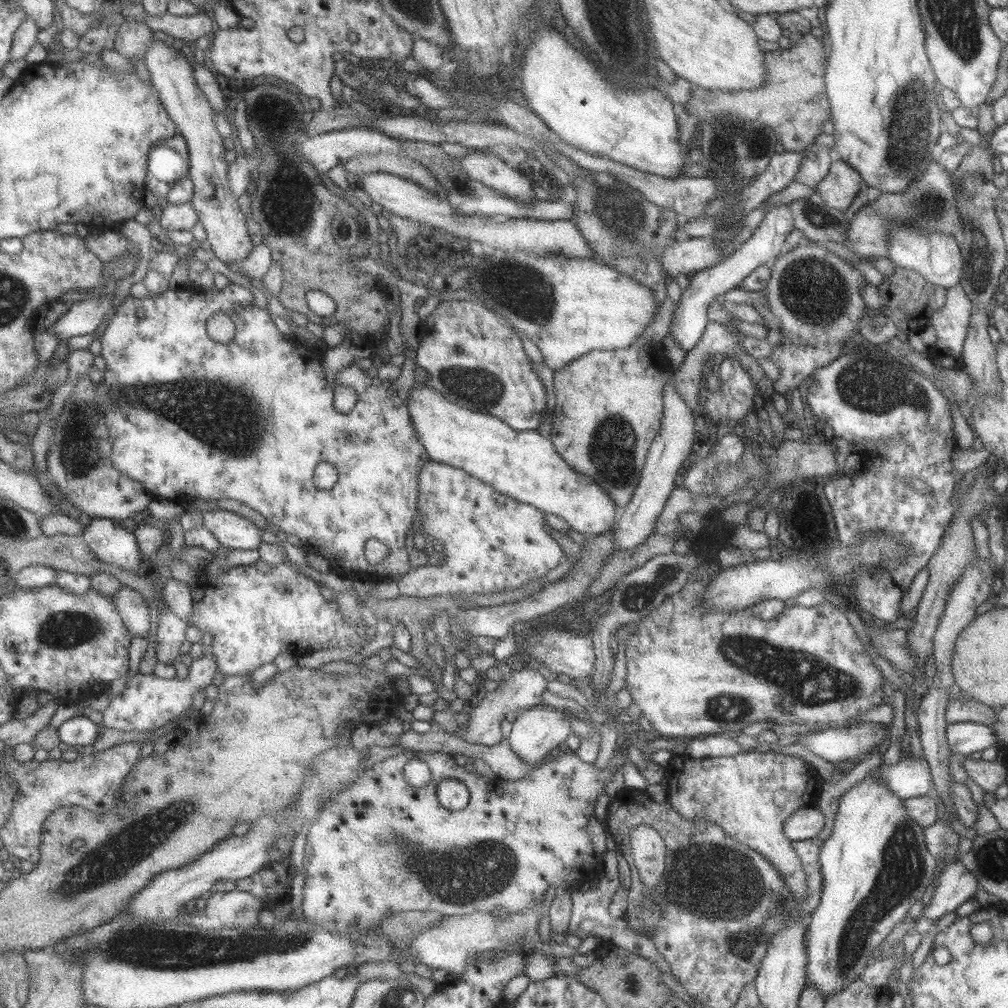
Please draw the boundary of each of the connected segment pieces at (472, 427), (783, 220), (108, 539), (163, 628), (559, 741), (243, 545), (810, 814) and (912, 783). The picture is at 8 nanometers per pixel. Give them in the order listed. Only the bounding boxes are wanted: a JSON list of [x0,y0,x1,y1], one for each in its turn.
[[404,384,614,536],[668,206,794,352],[84,518,143,573],[156,607,188,664],[508,703,572,763],[201,510,263,550],[783,804,823,841],[869,757,931,800]]

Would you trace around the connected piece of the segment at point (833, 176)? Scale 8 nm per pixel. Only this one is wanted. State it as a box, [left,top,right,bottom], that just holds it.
[814,157,861,212]

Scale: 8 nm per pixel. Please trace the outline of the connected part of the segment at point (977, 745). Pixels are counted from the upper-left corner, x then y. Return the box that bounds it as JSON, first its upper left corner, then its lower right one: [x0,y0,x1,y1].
[946,722,1000,755]

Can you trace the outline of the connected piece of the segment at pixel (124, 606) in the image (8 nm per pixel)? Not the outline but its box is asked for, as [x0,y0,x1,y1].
[113,585,151,639]

